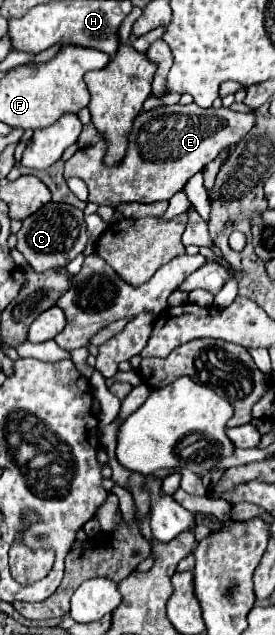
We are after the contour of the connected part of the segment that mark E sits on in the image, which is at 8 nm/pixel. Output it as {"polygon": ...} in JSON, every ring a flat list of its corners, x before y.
{"polygon":[[172,104,158,106,156,110,142,112,132,128,128,154,120,166,108,168,104,166,104,140,94,146,78,150,64,168,64,178,78,176,86,182,90,196,88,200,94,204,106,204,116,208,122,202,142,202,152,204,158,200,170,200,184,184,200,172,206,164,210,164,224,148,236,146,256,124,254,112,242,114,232,112,228,108,200,108,196,104]]}

